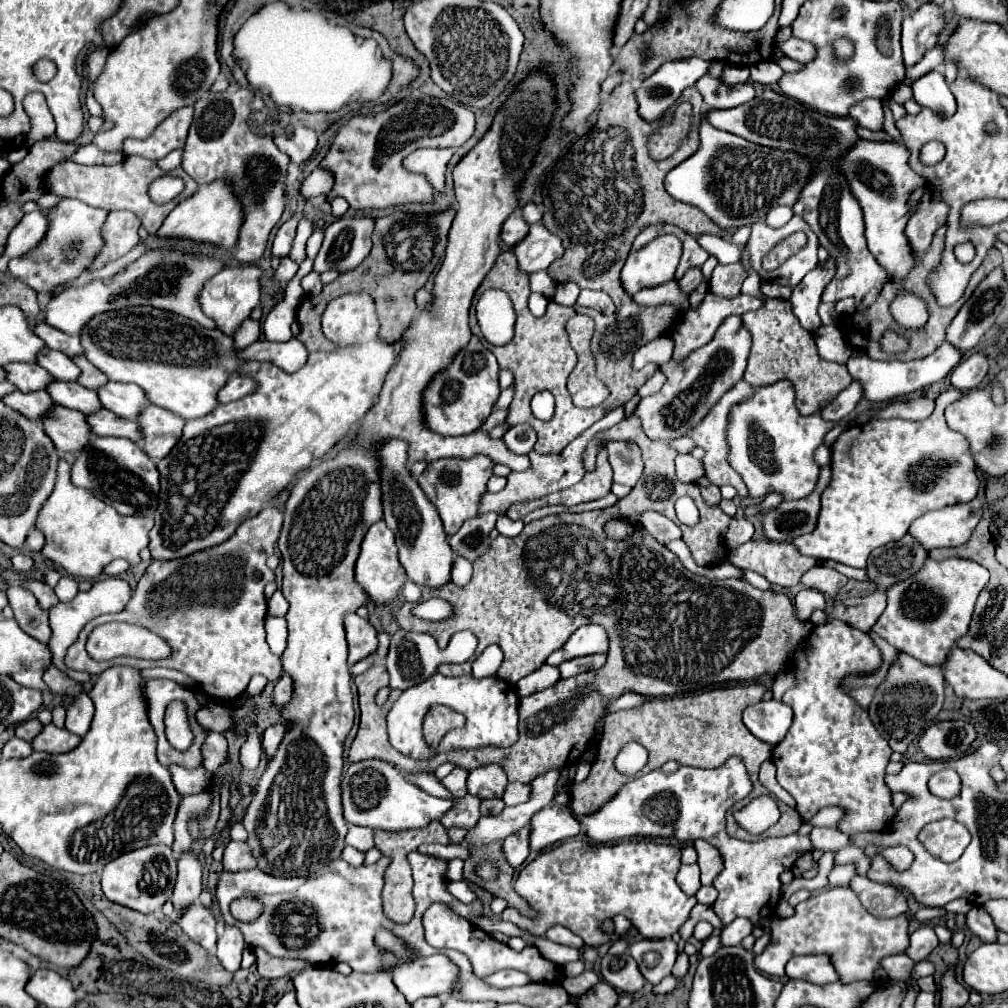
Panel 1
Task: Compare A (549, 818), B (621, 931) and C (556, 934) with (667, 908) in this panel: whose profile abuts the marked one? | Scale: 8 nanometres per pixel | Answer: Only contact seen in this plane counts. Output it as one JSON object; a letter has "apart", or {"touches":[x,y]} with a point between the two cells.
{"A":{"touches":[569,838]},"B":{"touches":[625,916]},"C":{"touches":[570,929]}}

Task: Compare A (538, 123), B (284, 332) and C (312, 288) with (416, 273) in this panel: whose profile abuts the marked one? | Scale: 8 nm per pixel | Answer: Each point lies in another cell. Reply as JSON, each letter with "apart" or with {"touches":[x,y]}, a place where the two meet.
{"A":{"touches":[449,229]},"B":{"touches":[298,306]},"C":{"touches":[317,293]}}

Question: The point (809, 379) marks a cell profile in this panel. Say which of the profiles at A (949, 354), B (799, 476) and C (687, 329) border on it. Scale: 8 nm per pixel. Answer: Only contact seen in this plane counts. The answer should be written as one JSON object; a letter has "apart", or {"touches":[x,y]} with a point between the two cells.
{"A":{"touches":[849,372]},"B":{"touches":[796,394]},"C":{"touches":[753,309]}}

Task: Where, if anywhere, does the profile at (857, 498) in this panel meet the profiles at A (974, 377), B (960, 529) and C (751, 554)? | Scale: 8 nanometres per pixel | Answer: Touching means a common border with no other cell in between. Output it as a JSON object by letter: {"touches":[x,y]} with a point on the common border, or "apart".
{"A":{"touches":[956,388]},"B":{"touches":[937,509]},"C":{"touches":[801,553]}}

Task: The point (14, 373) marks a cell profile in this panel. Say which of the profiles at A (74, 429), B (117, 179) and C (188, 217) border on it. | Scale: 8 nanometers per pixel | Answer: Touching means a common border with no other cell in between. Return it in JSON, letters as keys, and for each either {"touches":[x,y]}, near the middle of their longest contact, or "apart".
{"A":"apart","B":"apart","C":"apart"}

